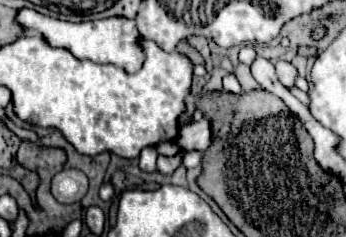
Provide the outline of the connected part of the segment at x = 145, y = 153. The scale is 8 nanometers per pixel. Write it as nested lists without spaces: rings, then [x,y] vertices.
[[[147,146],[139,154],[139,168],[145,172],[155,170],[155,160],[157,160],[157,150],[153,146]]]

